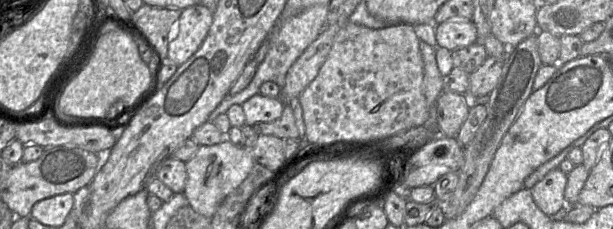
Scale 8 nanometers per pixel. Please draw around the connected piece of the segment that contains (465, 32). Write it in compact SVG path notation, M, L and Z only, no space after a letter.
M449 20L435 25L437 47L451 52L477 42L476 27L471 20Z

